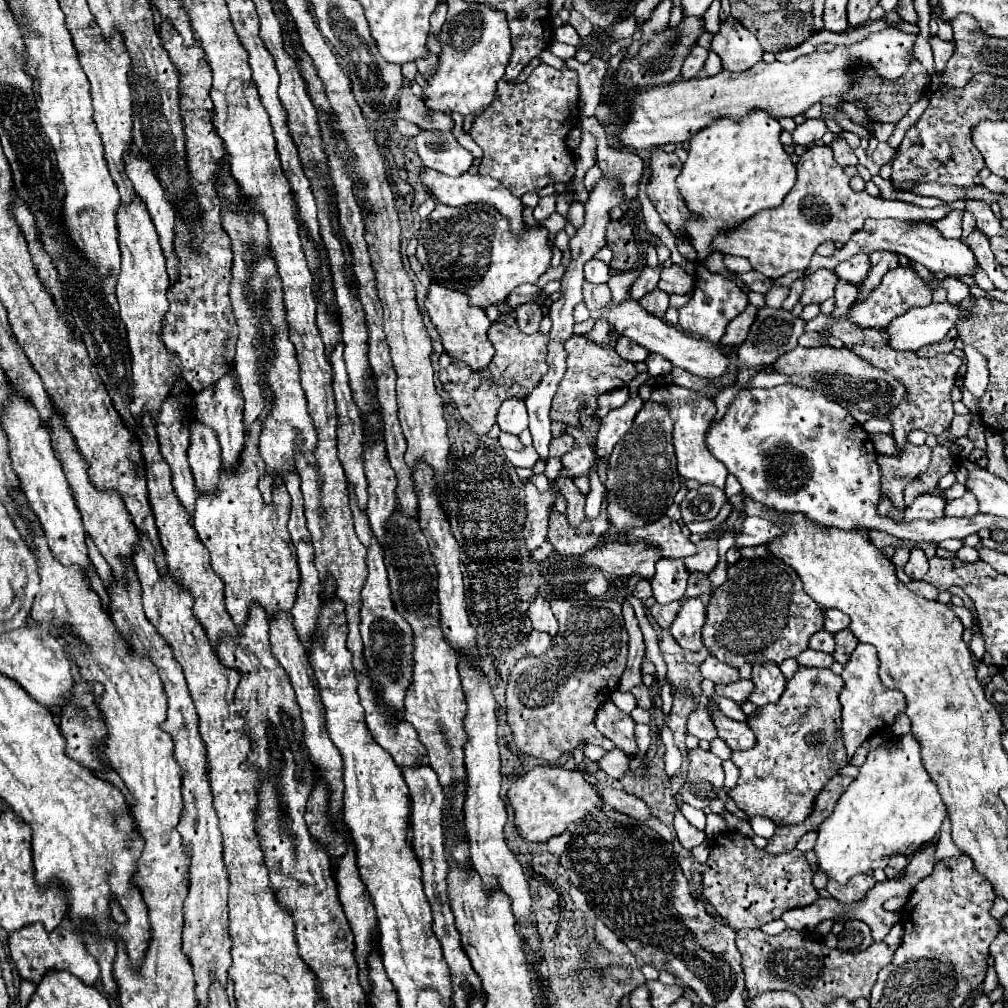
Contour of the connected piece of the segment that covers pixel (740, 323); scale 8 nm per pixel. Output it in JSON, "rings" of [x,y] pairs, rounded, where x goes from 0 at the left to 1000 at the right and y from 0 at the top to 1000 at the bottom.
{"rings":[[[742,303],[740,309],[736,309],[736,313],[732,313],[732,316],[728,316],[728,320],[724,320],[720,324],[720,330],[716,334],[716,342],[736,342],[742,328],[744,328],[744,322],[748,320],[748,313],[752,311],[752,305],[748,303]]]}

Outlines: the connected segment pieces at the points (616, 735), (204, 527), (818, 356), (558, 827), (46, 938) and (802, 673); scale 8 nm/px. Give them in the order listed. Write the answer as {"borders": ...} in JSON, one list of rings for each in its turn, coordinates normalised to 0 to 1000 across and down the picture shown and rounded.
{"borders":[[[[601,695],[601,699],[593,703],[591,721],[599,731],[603,731],[621,749],[629,749],[633,745],[631,735],[629,735],[631,715],[623,707],[615,705],[607,695]]],[[[256,416],[246,426],[238,461],[228,471],[224,469],[224,465],[220,467],[214,491],[198,491],[192,509],[192,525],[196,527],[202,543],[208,547],[212,568],[224,580],[224,604],[236,628],[240,628],[244,622],[250,598],[258,600],[266,608],[266,614],[272,614],[276,608],[288,610],[288,602],[292,602],[298,578],[292,541],[288,539],[288,531],[284,525],[288,491],[282,479],[274,483],[270,499],[262,499],[256,487],[256,473],[262,469],[262,457],[256,453],[258,424],[260,416]]],[[[792,342],[788,348],[776,352],[776,356],[770,356],[768,368],[780,372],[786,382],[794,382],[804,388],[815,388],[815,392],[819,392],[821,396],[829,396],[835,404],[843,408],[843,412],[851,420],[857,420],[865,414],[881,412],[897,396],[897,384],[885,372],[855,358],[839,344],[829,346],[821,342],[817,344]]],[[[538,759],[530,761],[512,777],[508,777],[508,781],[504,783],[504,795],[510,803],[510,816],[516,828],[522,834],[544,834],[546,830],[560,826],[567,816],[589,805],[597,797],[597,791],[593,787],[593,781],[585,777],[577,765]]],[[[32,916],[30,920],[22,920],[22,924],[12,924],[8,928],[8,939],[20,969],[34,975],[38,975],[48,961],[69,963],[71,967],[79,969],[85,977],[91,977],[99,967],[97,953],[91,947],[87,947],[81,926],[77,926],[69,916],[62,916],[58,922],[50,926],[42,920],[42,916]]],[[[794,662],[786,674],[780,678],[780,684],[772,697],[754,701],[744,713],[742,719],[750,729],[750,739],[744,745],[726,747],[726,755],[734,763],[734,773],[730,783],[726,783],[726,793],[740,809],[756,809],[768,816],[796,816],[806,805],[808,791],[813,787],[817,777],[825,773],[833,761],[841,759],[833,729],[833,684],[837,676],[825,664]]]]}

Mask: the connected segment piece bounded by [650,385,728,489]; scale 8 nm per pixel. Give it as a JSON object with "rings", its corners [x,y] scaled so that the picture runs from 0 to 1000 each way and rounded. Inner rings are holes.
{"rings":[[[651,382],[645,390],[645,396],[661,404],[665,416],[669,418],[669,445],[673,455],[673,469],[679,475],[690,475],[692,479],[702,479],[712,485],[718,485],[722,467],[720,463],[716,463],[716,459],[712,459],[712,455],[704,451],[704,447],[700,447],[700,426],[710,410],[708,398],[696,394],[690,388],[685,388],[681,384],[671,384],[671,382]]]}

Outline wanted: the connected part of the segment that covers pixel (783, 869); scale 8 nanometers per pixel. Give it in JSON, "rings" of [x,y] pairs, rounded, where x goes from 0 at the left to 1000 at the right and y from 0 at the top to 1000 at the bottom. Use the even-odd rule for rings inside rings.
{"rings":[[[720,824],[710,830],[698,860],[696,886],[728,922],[754,922],[762,914],[774,912],[776,906],[812,892],[812,884],[806,878],[806,860],[798,846],[786,842],[776,848],[764,848],[760,842],[750,842],[746,832],[734,824]]]}

